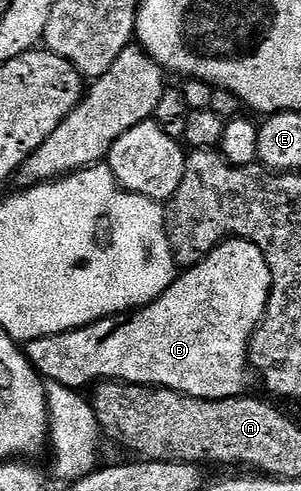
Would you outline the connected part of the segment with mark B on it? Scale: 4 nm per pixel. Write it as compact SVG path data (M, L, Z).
M230 238L215 246L208 257L201 260L196 266L187 267L174 281L170 288L158 300L154 300L149 306L141 306L138 310L129 310L127 314L115 314L112 318L103 318L83 326L77 330L71 330L65 334L55 334L39 338L27 343L26 353L32 361L32 367L40 373L40 377L48 382L57 382L63 386L69 386L71 390L83 391L84 386L91 387L97 382L129 382L139 386L164 386L167 390L173 390L186 396L194 396L202 400L226 400L227 398L239 398L247 395L248 374L250 375L250 363L248 360L248 346L252 342L252 334L260 327L260 321L264 319L264 313L270 300L272 291L272 273L270 264L266 264L266 256L262 256L262 248L245 238Z

